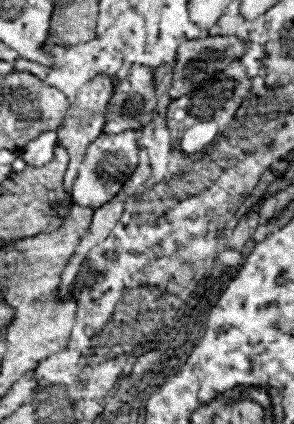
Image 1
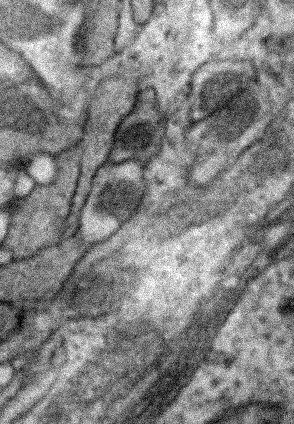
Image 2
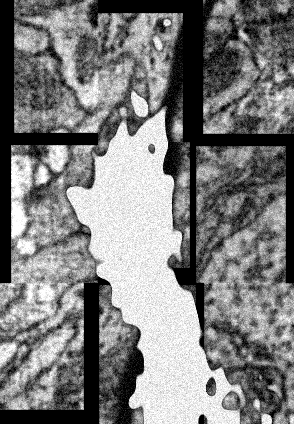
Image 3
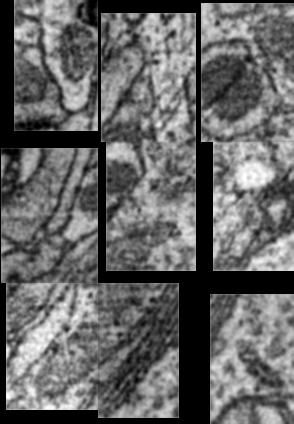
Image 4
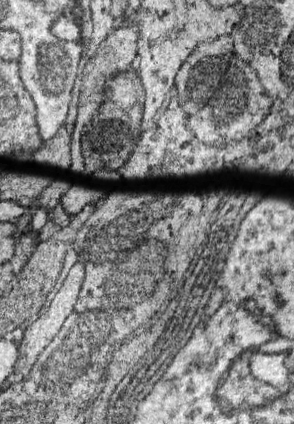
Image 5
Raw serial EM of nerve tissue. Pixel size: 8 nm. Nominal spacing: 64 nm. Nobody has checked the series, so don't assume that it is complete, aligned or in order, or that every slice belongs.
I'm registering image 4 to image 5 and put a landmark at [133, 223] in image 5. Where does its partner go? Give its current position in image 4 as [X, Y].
[133, 245]

